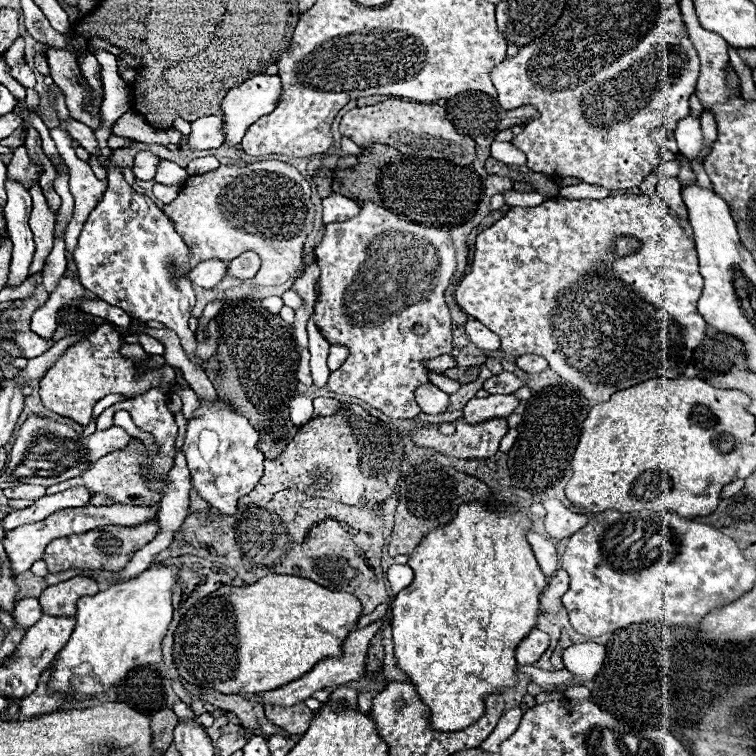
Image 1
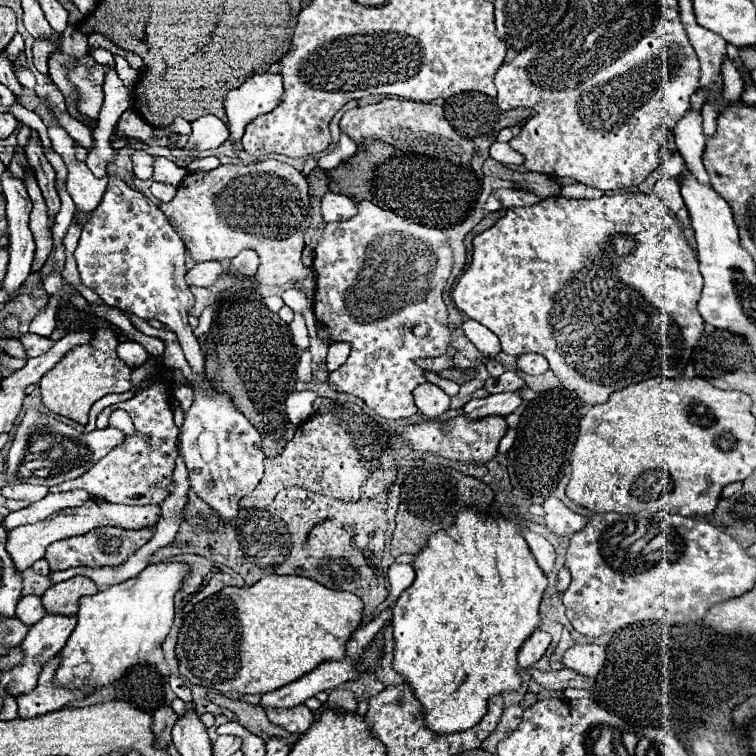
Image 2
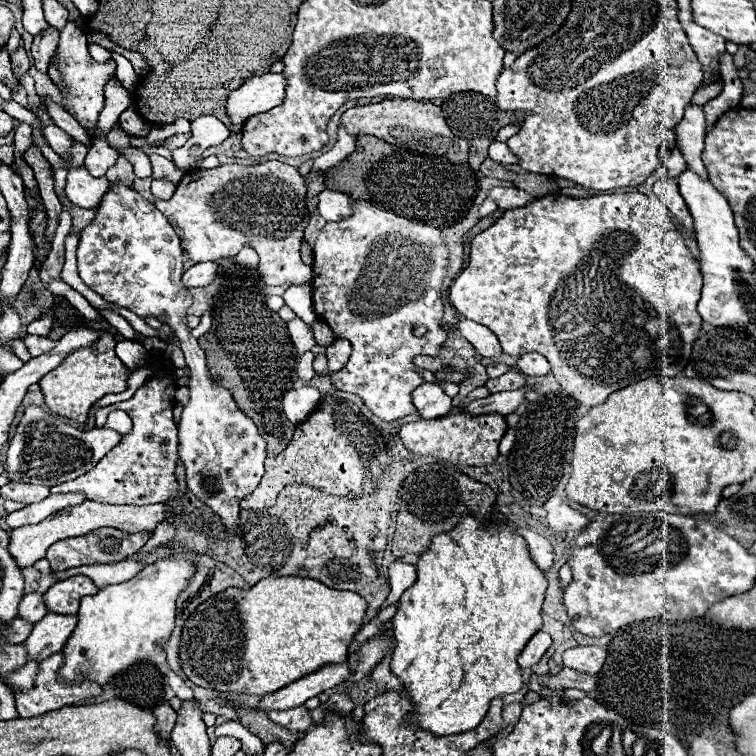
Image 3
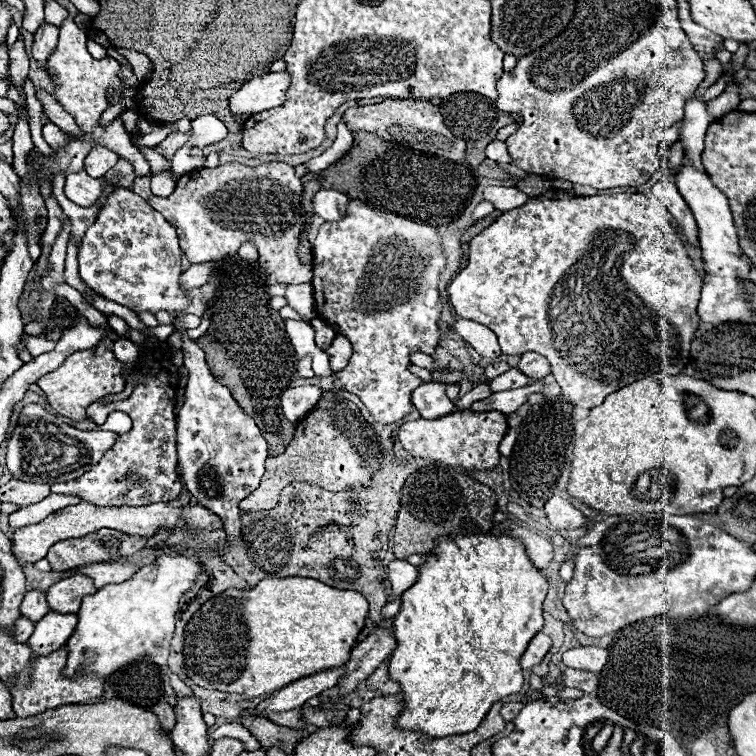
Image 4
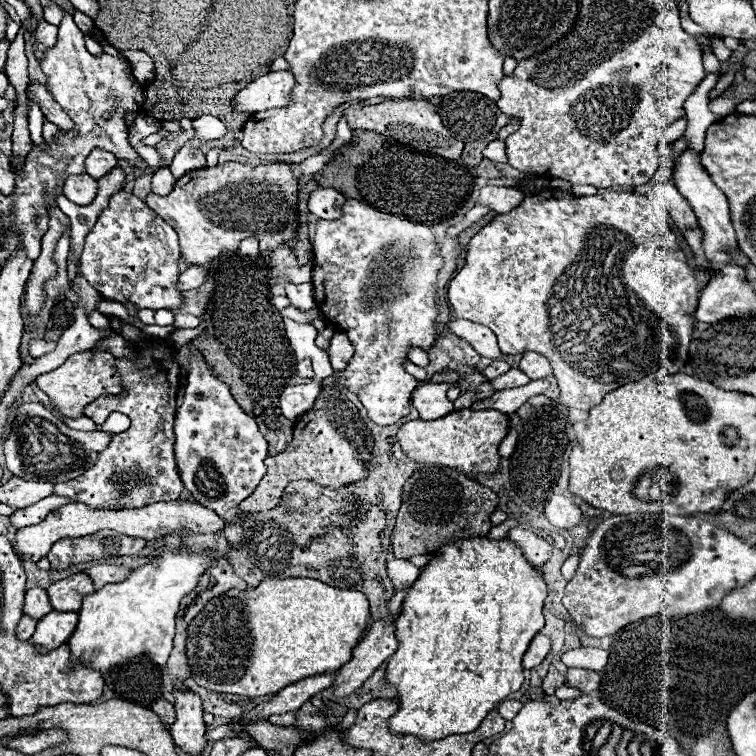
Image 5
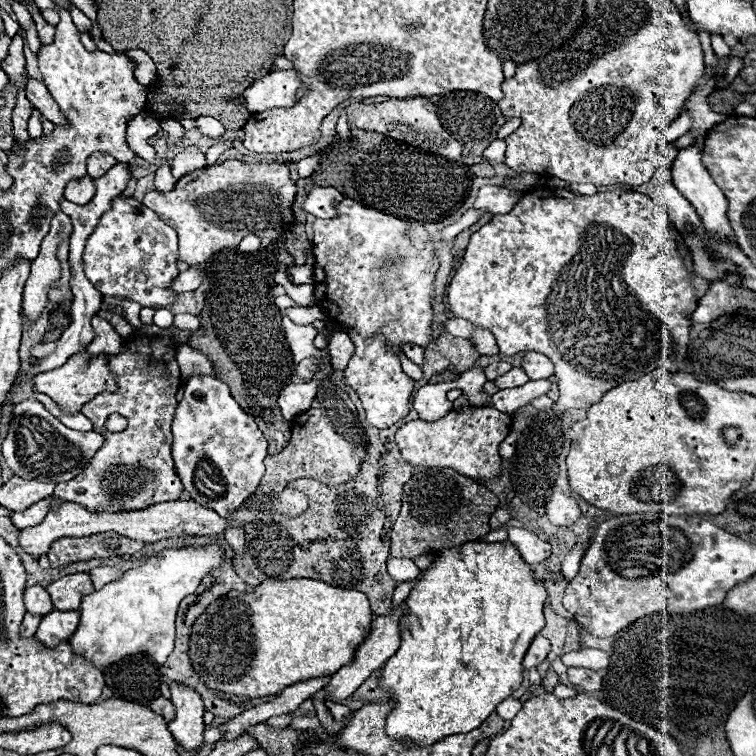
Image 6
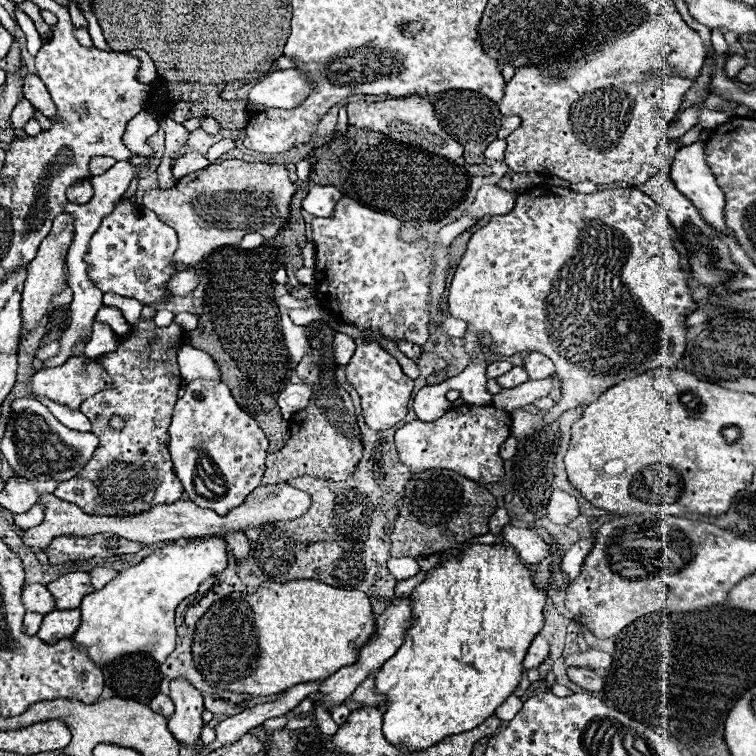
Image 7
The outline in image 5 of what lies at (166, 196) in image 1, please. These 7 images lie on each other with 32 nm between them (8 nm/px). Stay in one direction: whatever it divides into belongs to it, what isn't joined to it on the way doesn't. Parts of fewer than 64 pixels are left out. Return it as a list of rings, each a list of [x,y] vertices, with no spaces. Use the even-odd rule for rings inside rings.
[[[164,166],[164,168],[160,168],[160,170],[154,172],[154,178],[152,178],[152,190],[154,192],[168,194],[168,192],[172,192],[174,184],[176,184],[176,178],[170,174],[168,166]]]

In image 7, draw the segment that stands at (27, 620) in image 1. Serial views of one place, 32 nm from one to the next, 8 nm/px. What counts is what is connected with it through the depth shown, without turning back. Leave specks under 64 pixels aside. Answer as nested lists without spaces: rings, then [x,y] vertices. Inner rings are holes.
[[[24,584],[22,604],[26,606],[28,612],[40,612],[40,614],[48,614],[52,612],[52,608],[56,608],[52,594],[42,584]]]

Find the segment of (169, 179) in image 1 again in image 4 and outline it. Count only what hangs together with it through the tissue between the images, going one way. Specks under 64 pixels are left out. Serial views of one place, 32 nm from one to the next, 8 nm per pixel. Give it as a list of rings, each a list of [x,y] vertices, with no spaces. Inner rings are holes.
[[[138,146],[138,150],[144,154],[144,158],[148,160],[148,164],[152,166],[152,174],[158,174],[158,172],[162,172],[162,170],[172,170],[170,168],[170,162],[164,158],[164,156],[160,156],[154,148],[148,148],[148,146]]]

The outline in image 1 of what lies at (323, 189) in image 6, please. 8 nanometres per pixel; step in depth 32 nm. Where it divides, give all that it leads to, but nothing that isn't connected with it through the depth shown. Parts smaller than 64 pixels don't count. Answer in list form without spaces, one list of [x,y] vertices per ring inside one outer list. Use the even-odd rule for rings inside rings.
[[[332,192],[322,200],[322,210],[324,210],[324,224],[330,224],[340,220],[350,220],[360,212],[360,206],[354,200]]]

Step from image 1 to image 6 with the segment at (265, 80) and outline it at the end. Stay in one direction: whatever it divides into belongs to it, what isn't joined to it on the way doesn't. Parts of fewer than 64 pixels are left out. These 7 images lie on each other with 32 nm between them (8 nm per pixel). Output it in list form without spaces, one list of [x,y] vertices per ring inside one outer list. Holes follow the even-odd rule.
[[[274,70],[256,80],[242,94],[242,102],[248,112],[264,112],[268,108],[292,108],[302,86],[304,84],[294,70]]]

